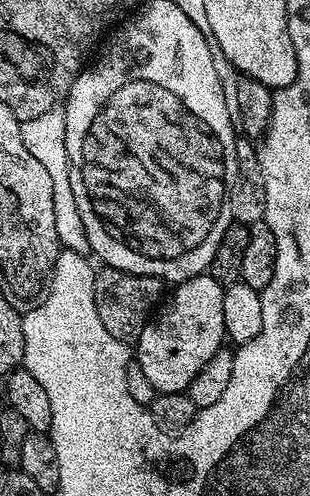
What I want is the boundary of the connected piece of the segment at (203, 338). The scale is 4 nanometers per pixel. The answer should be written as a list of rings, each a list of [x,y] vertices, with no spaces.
[[[210,273],[195,275],[184,283],[178,284],[172,290],[175,292],[172,293],[171,300],[169,300],[169,295],[158,314],[145,325],[145,329],[134,344],[133,359],[134,362],[141,365],[145,378],[149,381],[149,385],[153,385],[156,393],[164,395],[178,391],[186,392],[187,386],[193,381],[193,377],[197,377],[197,373],[201,373],[201,369],[209,362],[209,357],[213,357],[213,353],[217,353],[224,346],[225,316],[221,314],[223,289],[224,284],[216,281]]]

